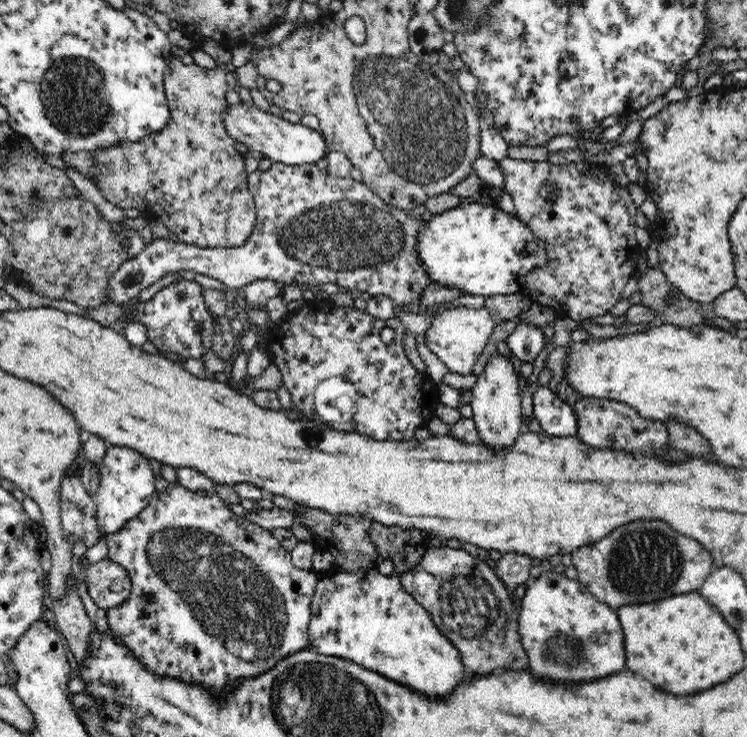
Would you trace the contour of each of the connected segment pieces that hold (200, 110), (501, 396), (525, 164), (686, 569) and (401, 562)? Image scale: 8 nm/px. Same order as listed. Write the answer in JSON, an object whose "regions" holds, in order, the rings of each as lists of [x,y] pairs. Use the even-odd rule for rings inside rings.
{"regions":[[[[170,57],[168,59],[167,70],[164,74],[164,91],[168,102],[168,109],[170,110],[170,120],[168,126],[162,130],[156,131],[150,136],[144,137],[138,142],[122,142],[122,144],[116,144],[116,146],[110,146],[104,148],[104,150],[94,150],[92,152],[92,159],[94,159],[94,174],[90,180],[95,184],[97,190],[106,198],[106,200],[112,202],[122,210],[126,211],[130,208],[137,208],[141,214],[150,214],[150,216],[156,216],[166,225],[166,228],[170,230],[172,238],[180,240],[182,242],[196,245],[202,248],[234,248],[242,246],[254,230],[256,224],[256,211],[255,200],[252,194],[249,192],[247,184],[248,173],[244,167],[244,158],[235,147],[235,140],[232,140],[228,136],[227,130],[224,128],[224,112],[230,108],[230,105],[226,101],[226,94],[228,91],[237,90],[237,78],[231,68],[217,66],[213,70],[206,70],[200,68],[200,66],[194,64],[184,65],[182,60]]],[[[494,350],[485,369],[472,386],[471,392],[472,397],[469,404],[472,406],[472,418],[478,429],[480,443],[483,442],[485,446],[490,446],[490,450],[506,450],[508,446],[512,446],[518,434],[525,427],[520,411],[521,386],[518,373],[512,367],[508,355],[504,357]]],[[[506,157],[498,161],[504,171],[503,190],[510,193],[515,214],[527,224],[532,233],[544,243],[548,262],[532,268],[525,278],[524,290],[532,303],[552,308],[557,316],[578,322],[591,320],[612,310],[622,296],[626,282],[634,275],[642,248],[636,241],[636,212],[628,187],[615,184],[610,179],[609,167],[586,161],[568,163],[568,168],[550,161],[527,161]]],[[[638,520],[620,526],[606,538],[592,545],[581,546],[580,549],[572,552],[571,560],[577,570],[577,580],[588,590],[588,593],[613,609],[621,607],[622,604],[646,604],[662,598],[698,592],[706,577],[712,572],[710,552],[704,546],[700,546],[696,540],[676,534],[672,526],[660,520]]],[[[372,521],[367,532],[379,551],[380,559],[391,560],[397,575],[414,569],[430,547],[426,536],[417,530],[403,530]]]]}

